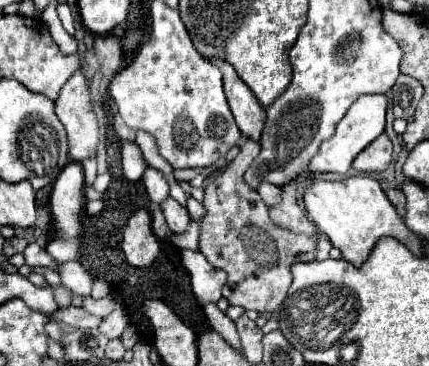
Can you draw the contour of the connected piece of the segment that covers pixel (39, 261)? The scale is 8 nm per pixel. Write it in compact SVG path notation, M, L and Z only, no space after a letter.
M30 243L24 249L24 259L26 259L28 267L54 267L54 269L58 269L54 259L44 249L40 249L38 243Z

